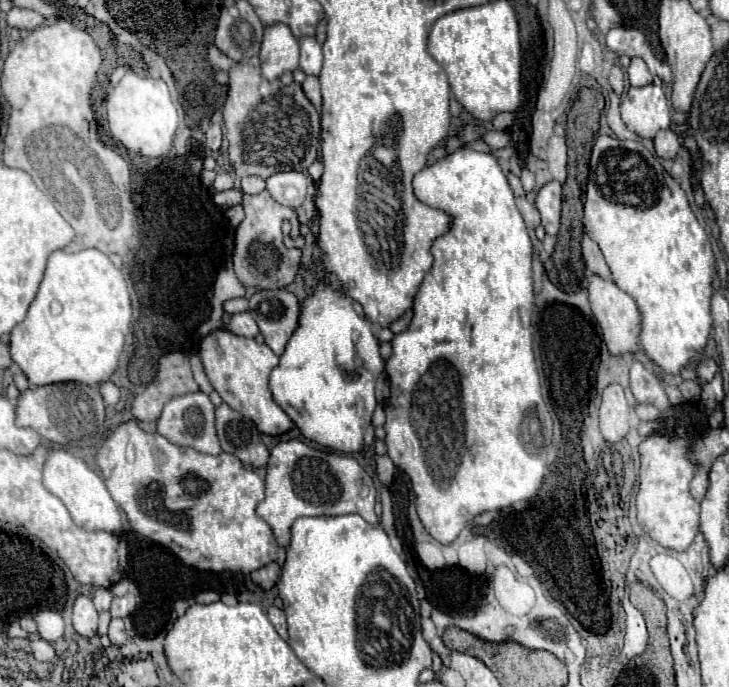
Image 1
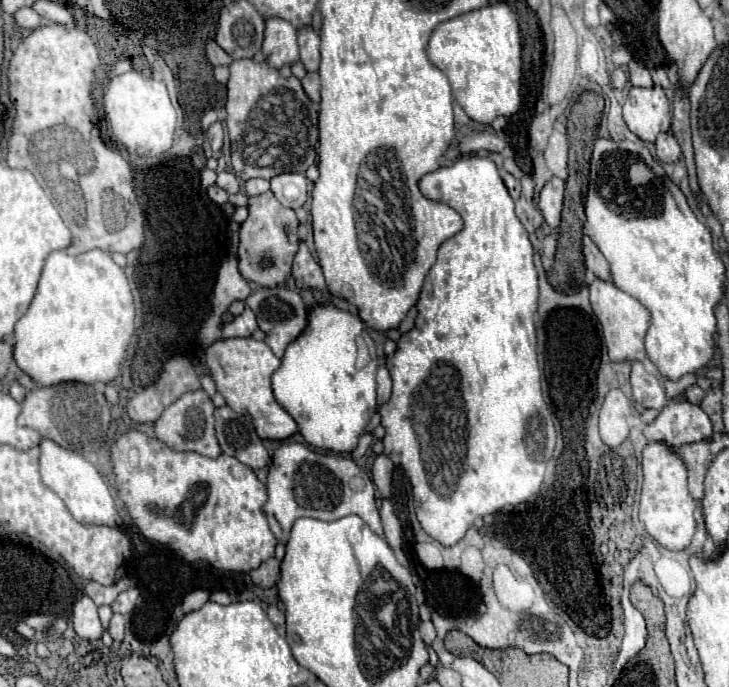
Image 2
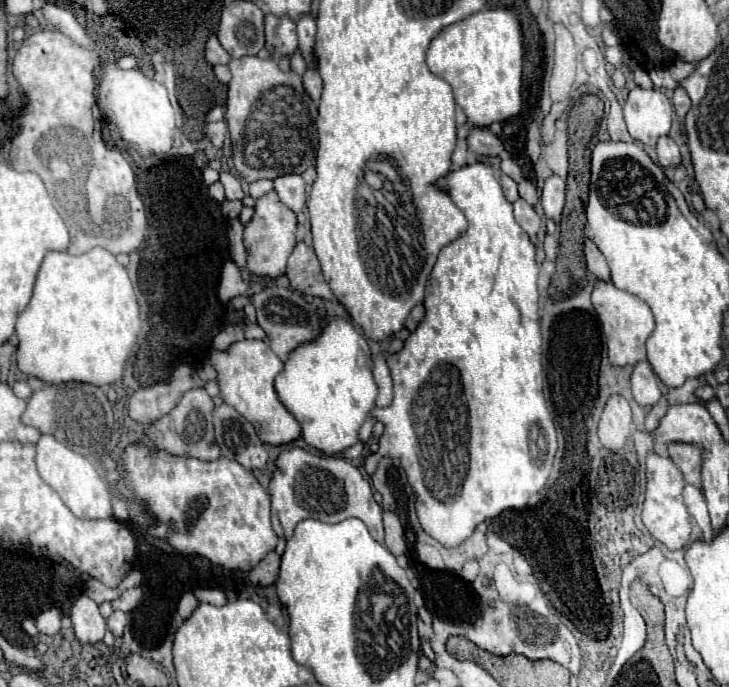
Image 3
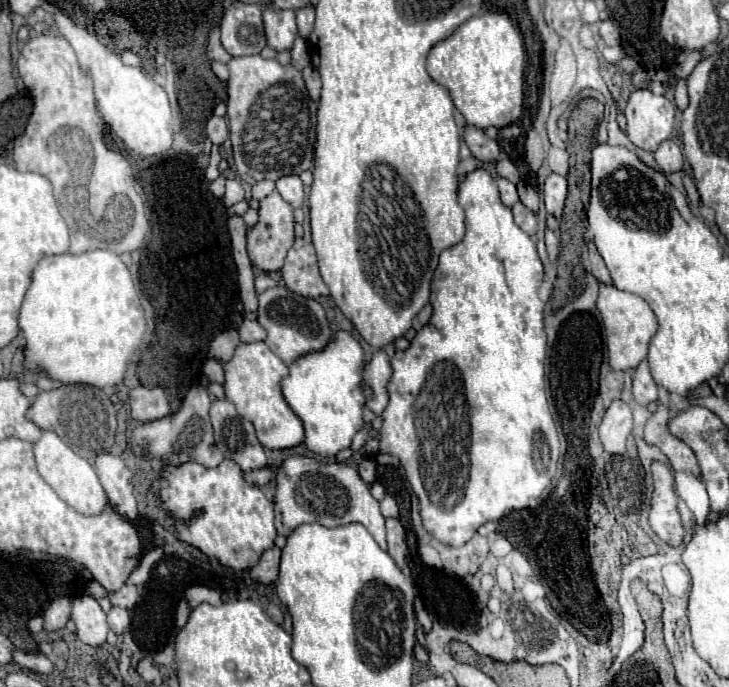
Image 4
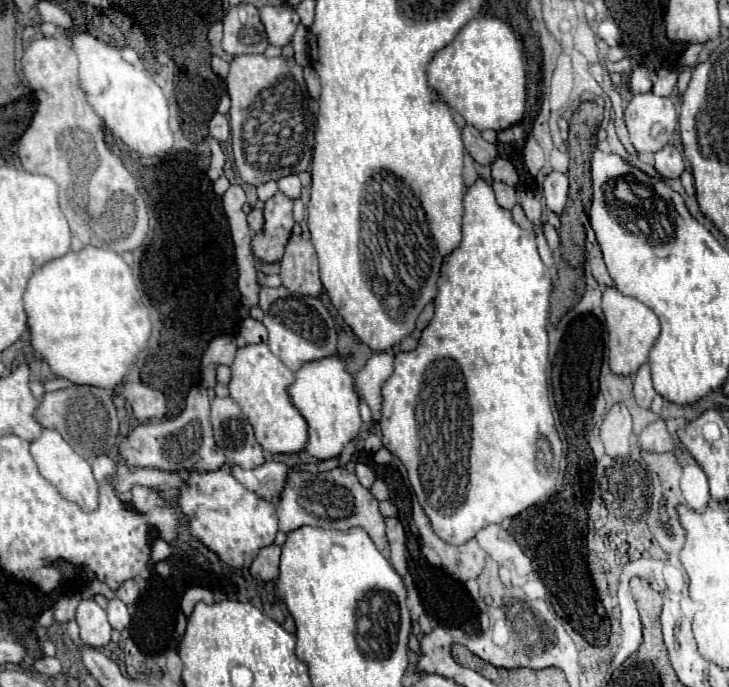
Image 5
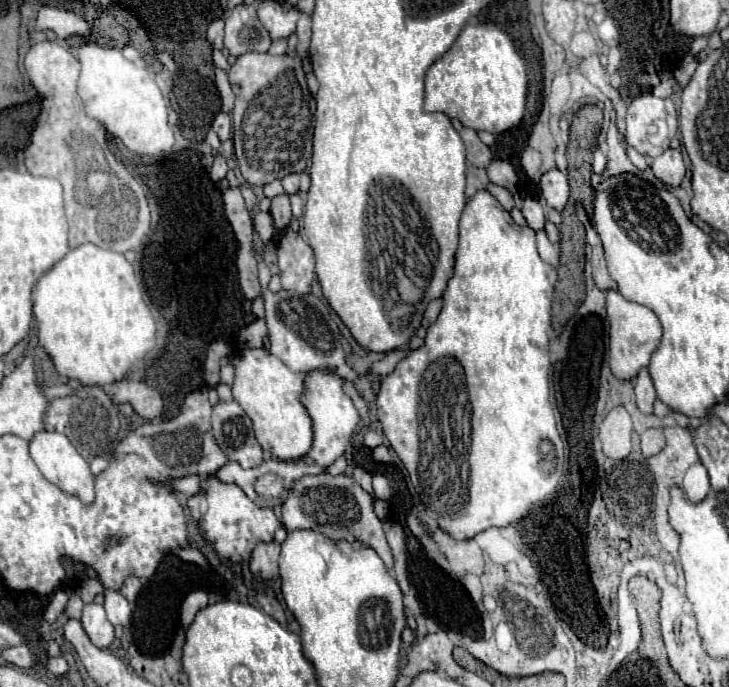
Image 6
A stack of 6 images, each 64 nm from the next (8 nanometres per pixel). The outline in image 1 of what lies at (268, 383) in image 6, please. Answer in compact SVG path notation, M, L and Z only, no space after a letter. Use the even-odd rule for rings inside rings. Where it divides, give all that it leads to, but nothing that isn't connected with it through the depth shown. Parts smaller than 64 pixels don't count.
M220 328L212 330L200 340L198 354L210 384L232 410L248 416L260 432L270 436L284 434L292 428L292 420L272 400L272 392L268 388L268 378L272 368L278 364L278 356L266 344L258 344L254 338L242 338L226 328Z

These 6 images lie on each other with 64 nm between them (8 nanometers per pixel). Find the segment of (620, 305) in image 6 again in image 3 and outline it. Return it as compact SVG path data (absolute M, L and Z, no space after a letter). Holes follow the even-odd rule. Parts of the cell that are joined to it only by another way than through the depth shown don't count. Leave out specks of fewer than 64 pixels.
M598 280L592 290L592 304L596 308L596 314L600 316L602 330L606 334L608 344L608 356L612 366L634 366L636 362L646 358L646 338L654 330L654 316L646 302L640 298L618 290L612 282Z

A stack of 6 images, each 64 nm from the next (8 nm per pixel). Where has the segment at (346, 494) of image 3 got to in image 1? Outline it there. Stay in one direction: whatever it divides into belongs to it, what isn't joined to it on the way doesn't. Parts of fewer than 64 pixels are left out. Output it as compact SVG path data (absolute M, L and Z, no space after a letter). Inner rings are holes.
M286 440L272 448L266 472L266 498L256 506L256 514L268 522L274 532L278 546L286 548L290 544L290 526L296 518L302 516L340 516L340 514L360 514L366 522L376 524L378 516L374 512L376 506L376 488L368 472L352 458L344 454L328 454L326 450L312 448L302 440Z

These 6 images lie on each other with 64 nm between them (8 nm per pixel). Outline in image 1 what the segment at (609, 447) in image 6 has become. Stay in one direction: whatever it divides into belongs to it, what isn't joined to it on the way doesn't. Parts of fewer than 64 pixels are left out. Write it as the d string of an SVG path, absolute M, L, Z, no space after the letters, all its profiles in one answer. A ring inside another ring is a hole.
M620 384L606 386L600 406L600 430L608 442L618 442L630 428L630 404Z

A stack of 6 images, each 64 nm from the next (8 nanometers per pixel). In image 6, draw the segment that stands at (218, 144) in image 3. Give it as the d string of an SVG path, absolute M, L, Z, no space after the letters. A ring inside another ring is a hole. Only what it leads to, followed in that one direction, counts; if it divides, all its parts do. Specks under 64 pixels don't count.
M220 112L220 114L214 118L214 122L212 122L212 130L218 134L218 138L220 138L222 142L230 138L230 126L232 126L230 114L222 114L222 112Z

